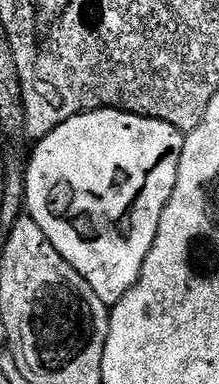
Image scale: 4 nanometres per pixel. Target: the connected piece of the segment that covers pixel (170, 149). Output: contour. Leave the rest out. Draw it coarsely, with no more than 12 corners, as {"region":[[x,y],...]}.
{"region":[[116,108],[34,145],[26,215],[114,306],[184,133]]}

